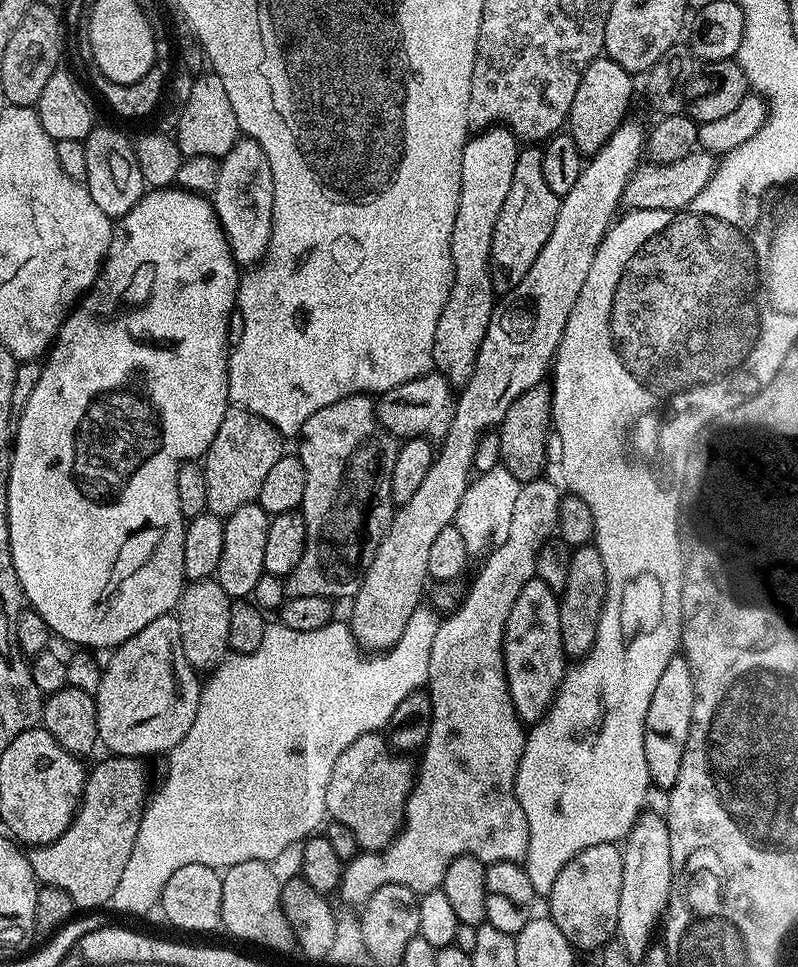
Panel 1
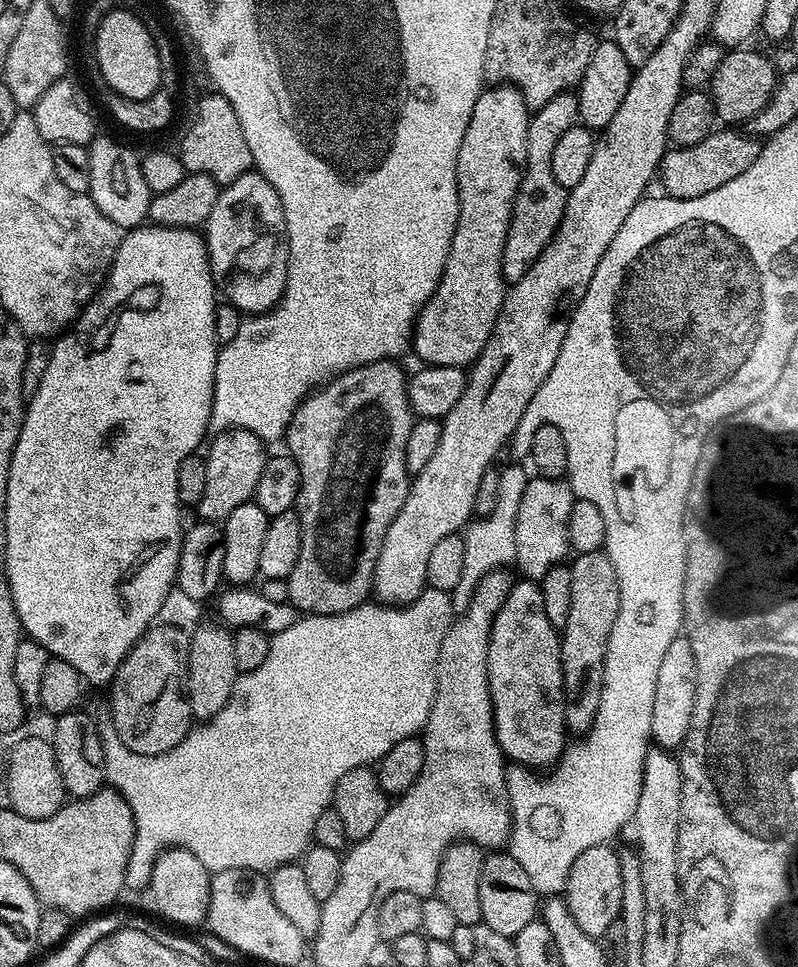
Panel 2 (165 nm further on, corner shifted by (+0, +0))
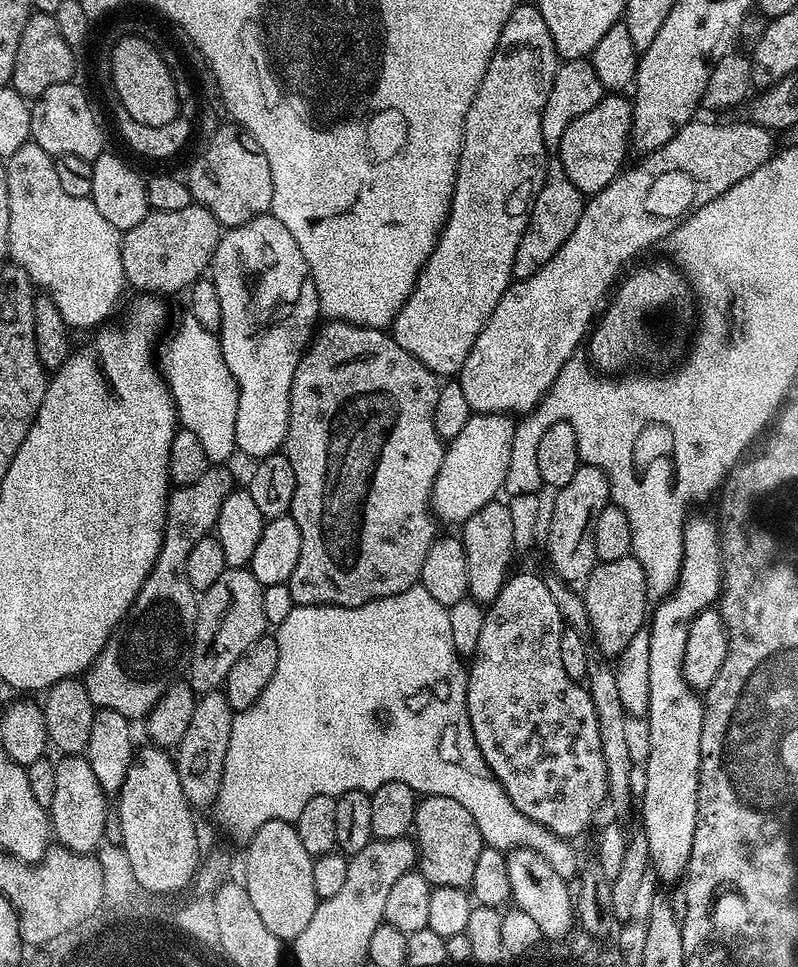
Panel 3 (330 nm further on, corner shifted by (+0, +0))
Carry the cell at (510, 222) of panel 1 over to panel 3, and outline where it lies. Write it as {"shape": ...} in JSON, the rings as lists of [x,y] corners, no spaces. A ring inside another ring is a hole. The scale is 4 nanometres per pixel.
{"shape":[[[591,59],[566,60],[557,67],[554,82],[550,86],[550,98],[546,98],[546,106],[542,110],[542,142],[546,142],[548,151],[548,173],[544,179],[542,190],[538,190],[538,198],[532,203],[532,212],[528,215],[528,225],[518,242],[518,250],[514,254],[512,275],[515,279],[525,280],[530,274],[538,274],[554,254],[558,254],[558,246],[574,234],[574,226],[578,226],[578,218],[582,218],[582,210],[586,203],[585,193],[579,192],[566,178],[559,153],[562,134],[566,134],[566,126],[574,122],[586,110],[590,110],[606,94],[602,82],[598,82],[598,74],[594,70]]]}

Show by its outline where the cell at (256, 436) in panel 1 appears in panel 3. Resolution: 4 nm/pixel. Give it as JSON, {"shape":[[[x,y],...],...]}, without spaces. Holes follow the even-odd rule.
{"shape":[[[212,466],[198,482],[173,487],[168,493],[166,522],[158,558],[142,582],[130,610],[112,632],[96,661],[83,673],[82,683],[93,705],[105,712],[117,712],[129,722],[147,717],[162,694],[173,683],[176,667],[181,667],[196,629],[198,594],[186,575],[186,561],[195,544],[215,529],[222,502],[234,490],[227,467]]]}

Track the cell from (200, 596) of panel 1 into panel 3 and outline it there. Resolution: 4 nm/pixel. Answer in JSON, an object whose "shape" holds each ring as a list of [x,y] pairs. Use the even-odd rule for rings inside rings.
{"shape":[[[223,691],[203,693],[194,706],[194,714],[190,714],[190,726],[186,726],[186,734],[182,734],[179,744],[175,745],[178,782],[182,782],[182,794],[186,794],[188,807],[193,810],[211,809],[216,803],[224,777],[226,750],[230,746],[233,715]]]}

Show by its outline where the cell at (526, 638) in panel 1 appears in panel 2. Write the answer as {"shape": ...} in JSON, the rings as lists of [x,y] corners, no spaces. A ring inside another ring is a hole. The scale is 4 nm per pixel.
{"shape":[[[520,578],[508,590],[506,602],[492,619],[488,639],[488,685],[492,721],[500,750],[516,766],[548,770],[564,754],[570,733],[565,725],[566,703],[560,632],[546,618],[539,583]]]}

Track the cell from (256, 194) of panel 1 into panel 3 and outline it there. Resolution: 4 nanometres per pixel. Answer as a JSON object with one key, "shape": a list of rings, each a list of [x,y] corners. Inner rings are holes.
{"shape":[[[271,214],[227,229],[213,252],[210,278],[218,286],[222,306],[220,349],[240,391],[234,438],[236,448],[248,456],[275,456],[288,437],[294,370],[314,335],[316,316],[321,315],[320,299],[309,276],[298,242]]]}

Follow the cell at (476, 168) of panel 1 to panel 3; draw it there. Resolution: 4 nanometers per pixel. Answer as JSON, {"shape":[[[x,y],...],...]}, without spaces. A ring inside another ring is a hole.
{"shape":[[[517,3],[513,7],[510,18],[506,18],[506,26],[502,26],[498,46],[490,58],[490,66],[486,66],[486,78],[482,78],[482,86],[478,86],[478,94],[474,94],[474,102],[470,102],[470,110],[464,119],[464,137],[460,147],[460,161],[456,171],[454,194],[452,195],[452,205],[448,211],[448,220],[441,228],[434,250],[424,264],[424,269],[418,274],[411,294],[408,295],[406,302],[398,310],[396,319],[390,325],[391,335],[395,336],[398,346],[402,346],[402,350],[414,354],[414,358],[418,358],[418,362],[422,362],[431,372],[436,373],[437,377],[452,378],[459,373],[460,367],[466,362],[466,354],[470,354],[478,334],[486,327],[489,318],[492,317],[494,306],[498,306],[498,298],[502,298],[502,294],[514,279],[512,275],[514,254],[518,250],[518,242],[528,225],[528,215],[532,212],[532,203],[538,198],[538,190],[542,190],[544,179],[548,173],[550,154],[546,150],[546,142],[542,142],[542,110],[546,106],[546,98],[550,98],[550,86],[554,82],[557,67],[556,47],[550,38],[550,30],[546,27],[546,18],[542,18],[542,14],[537,10],[535,3]]]}

